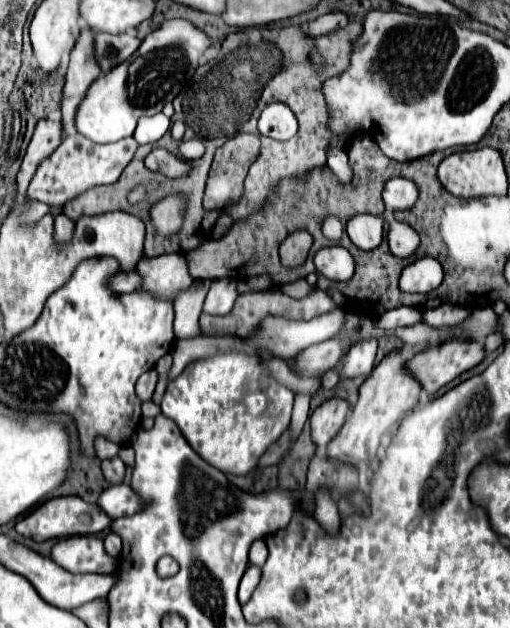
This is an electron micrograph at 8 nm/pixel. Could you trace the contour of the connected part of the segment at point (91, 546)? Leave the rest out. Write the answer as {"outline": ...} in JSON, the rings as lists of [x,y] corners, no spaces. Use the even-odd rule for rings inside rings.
{"outline":[[[69,537],[59,541],[51,559],[71,573],[103,573],[111,575],[117,561],[103,549],[103,541],[97,537]]]}

